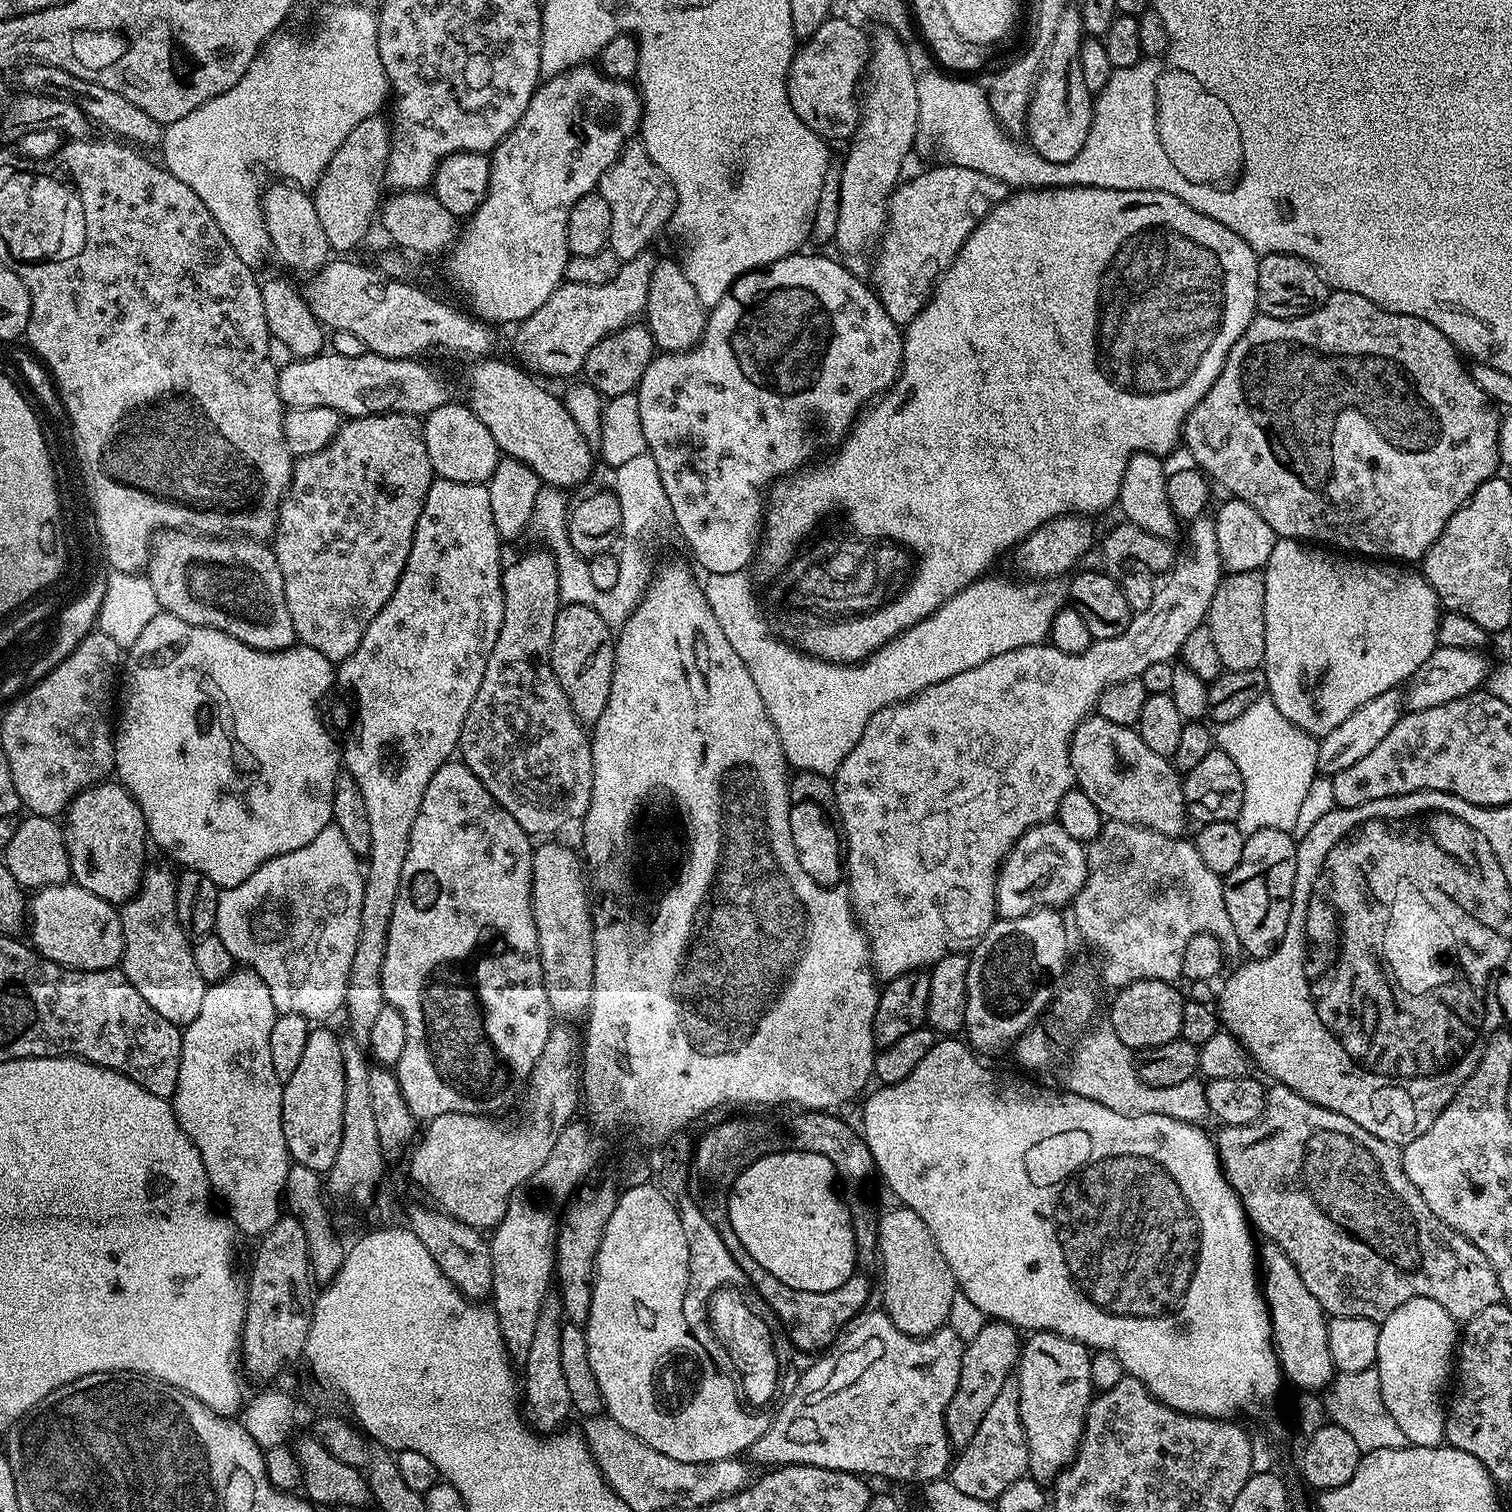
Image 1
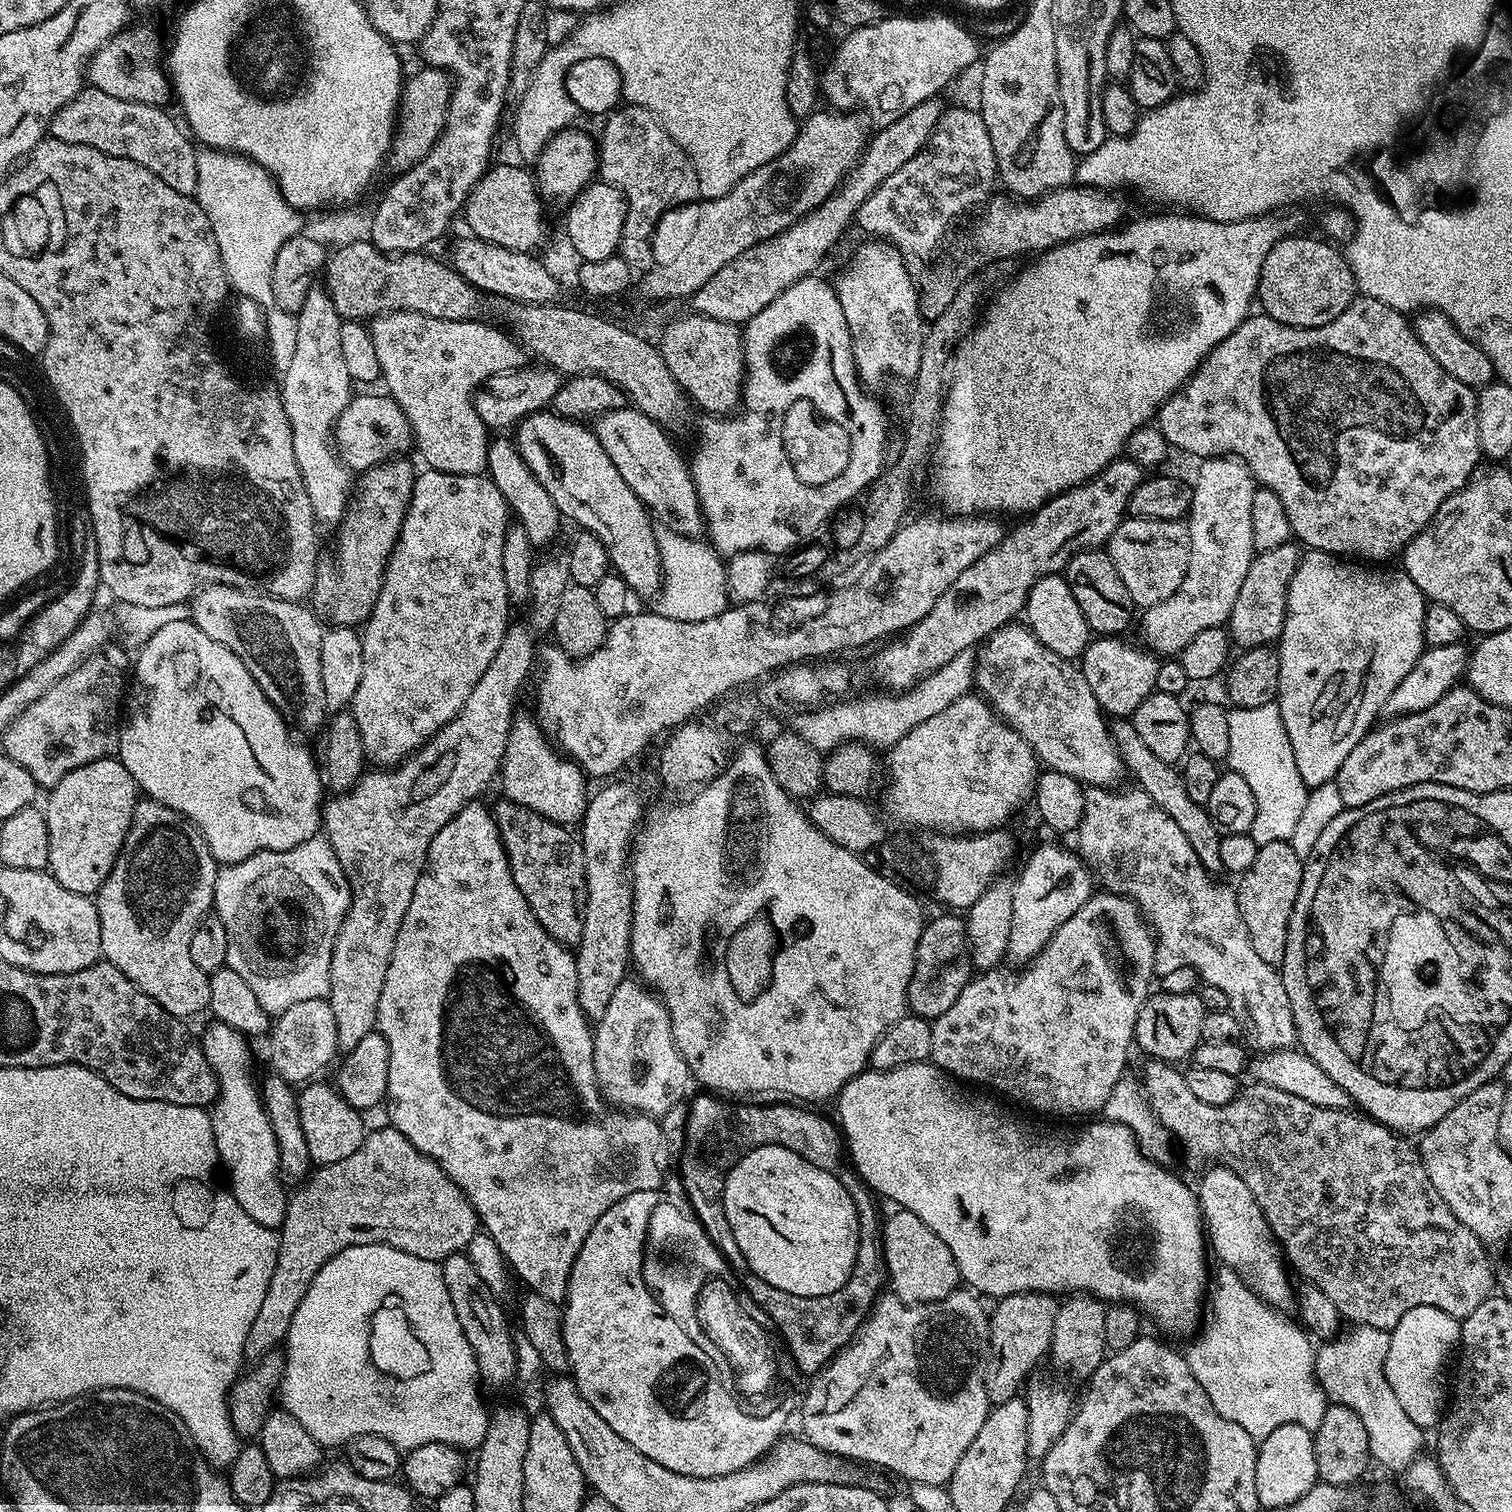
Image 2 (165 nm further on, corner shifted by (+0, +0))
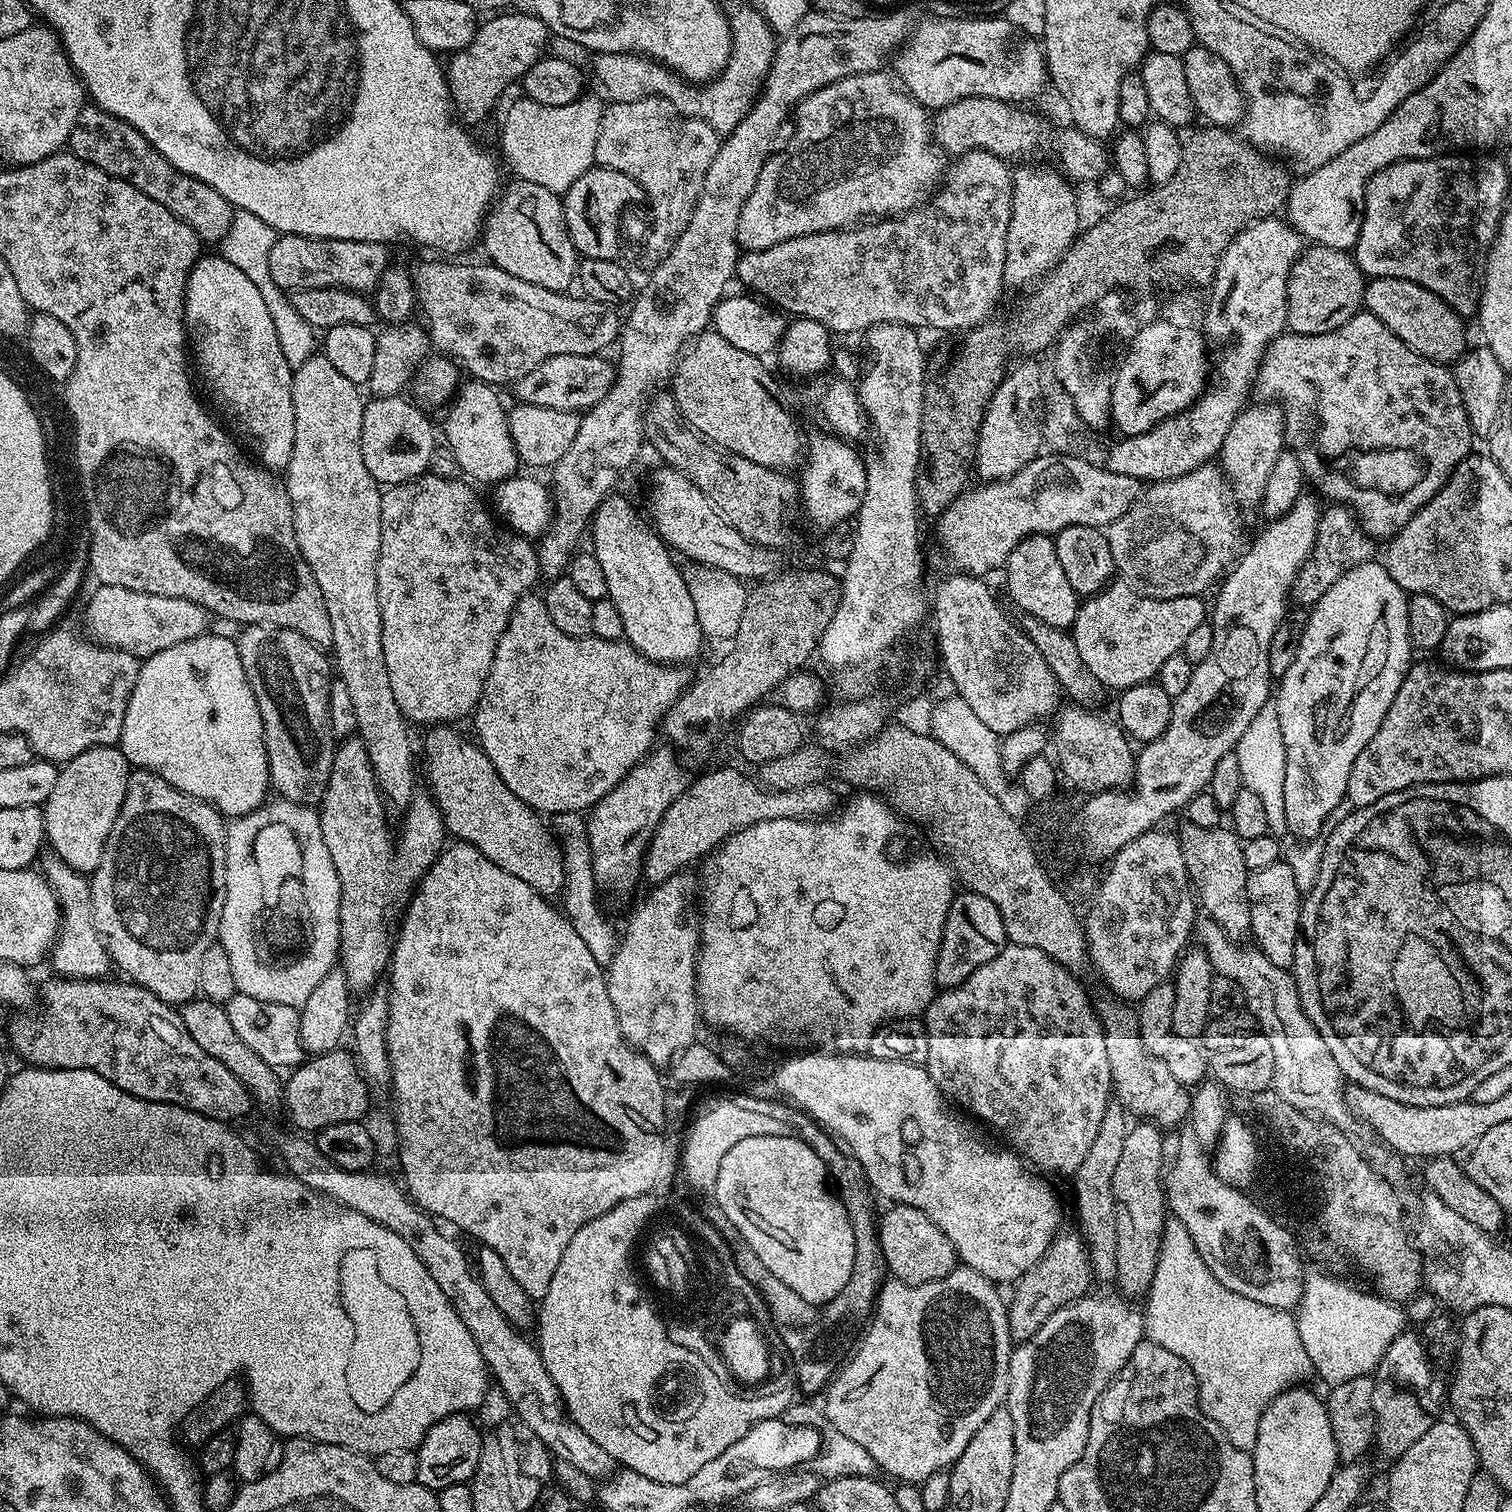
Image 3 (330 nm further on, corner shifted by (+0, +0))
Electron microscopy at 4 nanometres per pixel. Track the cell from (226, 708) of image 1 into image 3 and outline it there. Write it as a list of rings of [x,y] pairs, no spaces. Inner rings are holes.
[[[205,634],[198,638],[190,638],[190,642],[178,642],[178,646],[170,646],[170,650],[162,650],[158,654],[147,657],[140,665],[136,685],[130,694],[130,702],[126,706],[126,718],[122,722],[122,734],[118,747],[133,769],[145,768],[147,772],[166,778],[166,782],[170,782],[170,786],[174,786],[179,792],[184,792],[196,800],[206,801],[225,817],[235,818],[250,814],[269,799],[268,751],[264,745],[264,727],[258,702],[254,698],[254,690],[246,678],[246,670],[242,670],[242,658],[236,649],[235,640]]]

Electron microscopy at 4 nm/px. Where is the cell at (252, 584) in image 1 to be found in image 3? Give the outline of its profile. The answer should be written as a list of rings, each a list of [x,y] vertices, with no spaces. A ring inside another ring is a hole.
[[[263,624],[245,627],[236,641],[236,649],[258,702],[271,787],[275,791],[277,788],[279,795],[290,803],[319,805],[328,789],[337,750],[328,717],[330,686],[334,679],[329,657],[302,638],[302,634]]]

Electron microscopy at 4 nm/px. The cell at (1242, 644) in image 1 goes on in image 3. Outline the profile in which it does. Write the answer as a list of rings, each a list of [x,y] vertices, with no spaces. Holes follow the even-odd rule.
[[[1332,506],[1329,509],[1329,512],[1327,509],[1323,513],[1320,529],[1316,535],[1316,545],[1292,583],[1291,599],[1295,603],[1297,600],[1305,606],[1317,604],[1322,594],[1326,594],[1326,590],[1330,590],[1330,586],[1334,586],[1334,582],[1342,578],[1342,574],[1346,574],[1354,566],[1367,564],[1373,559],[1373,537],[1361,528],[1360,521],[1356,519],[1352,509],[1343,506]]]

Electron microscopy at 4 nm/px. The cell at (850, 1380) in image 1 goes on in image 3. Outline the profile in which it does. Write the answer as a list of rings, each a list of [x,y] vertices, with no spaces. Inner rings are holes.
[[[958,1266],[950,1274],[946,1274],[946,1278],[925,1284],[904,1284],[895,1278],[885,1280],[868,1326],[868,1333],[865,1334],[860,1349],[853,1354],[852,1361],[845,1368],[843,1365],[829,1383],[826,1395],[823,1397],[825,1400],[824,1404],[822,1403],[822,1411],[838,1431],[846,1434],[846,1438],[851,1438],[853,1442],[858,1442],[858,1446],[863,1446],[870,1453],[870,1458],[874,1458],[881,1473],[889,1472],[890,1475],[897,1476],[895,1479],[900,1482],[923,1482],[926,1478],[930,1478],[930,1474],[951,1469],[956,1459],[966,1450],[966,1446],[970,1446],[970,1438],[978,1434],[986,1418],[990,1418],[990,1414],[994,1414],[994,1410],[1001,1408],[1008,1399],[1008,1371],[1014,1347],[1008,1329],[1008,1309],[1002,1302],[993,1281],[978,1274],[978,1270]]]

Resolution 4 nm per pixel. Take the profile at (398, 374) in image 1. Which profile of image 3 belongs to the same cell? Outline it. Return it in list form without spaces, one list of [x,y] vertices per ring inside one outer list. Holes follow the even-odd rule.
[[[558,354],[554,358],[546,358],[530,374],[515,381],[515,399],[521,404],[546,406],[559,412],[583,414],[593,408],[606,394],[610,394],[612,385],[616,383],[618,368],[615,363],[607,360],[607,355],[597,354]]]

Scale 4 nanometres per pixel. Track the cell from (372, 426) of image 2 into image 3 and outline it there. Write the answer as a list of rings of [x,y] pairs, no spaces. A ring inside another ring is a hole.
[[[373,397],[365,403],[362,422],[362,458],[376,482],[382,486],[402,484],[423,475],[434,452],[434,430],[423,412],[405,397]]]

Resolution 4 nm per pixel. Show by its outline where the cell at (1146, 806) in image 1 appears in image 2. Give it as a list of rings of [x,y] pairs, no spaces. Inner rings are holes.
[[[1020,622],[1006,624],[992,633],[983,641],[980,650],[980,656],[978,652],[975,657],[975,691],[992,705],[1000,719],[1005,720],[1035,750],[1037,761],[1045,769],[1070,774],[1070,778],[1094,788],[1111,789],[1119,785],[1116,783],[1125,778],[1126,769],[1112,737],[1112,729],[1105,713],[1100,711],[1098,698],[1094,698],[1083,672],[1073,661],[1054,654],[1054,650],[1046,650],[1031,628]]]

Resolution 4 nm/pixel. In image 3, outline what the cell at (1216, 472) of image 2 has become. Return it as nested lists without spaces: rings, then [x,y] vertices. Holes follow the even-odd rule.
[[[1256,402],[1245,407],[1244,411],[1230,426],[1230,431],[1226,433],[1226,442],[1222,442],[1218,457],[1218,467],[1224,473],[1225,480],[1232,486],[1233,492],[1241,501],[1244,500],[1252,506],[1259,505],[1260,495],[1266,486],[1266,478],[1270,478],[1270,470],[1274,470],[1274,462],[1278,462],[1281,452],[1285,451],[1284,442],[1284,409],[1276,402]]]

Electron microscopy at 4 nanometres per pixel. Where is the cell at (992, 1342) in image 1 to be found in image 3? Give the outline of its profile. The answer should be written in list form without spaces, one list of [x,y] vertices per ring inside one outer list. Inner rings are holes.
[[[1065,1231],[1049,1248],[1048,1252],[1026,1274],[1015,1281],[1012,1302],[1007,1305],[1008,1329],[1013,1341],[1028,1340],[1060,1308],[1073,1304],[1089,1291],[1088,1283],[1093,1283],[1092,1267],[1088,1261],[1088,1248],[1079,1231]]]

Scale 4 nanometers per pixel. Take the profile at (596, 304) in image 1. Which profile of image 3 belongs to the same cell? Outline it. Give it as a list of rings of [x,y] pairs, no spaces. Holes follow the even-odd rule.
[[[863,72],[842,78],[795,105],[794,138],[787,148],[768,157],[750,198],[742,206],[736,231],[736,242],[741,249],[757,252],[799,236],[856,226],[865,218],[892,218],[911,212],[921,203],[920,195],[941,179],[946,164],[940,161],[941,153],[934,143],[929,109],[886,73]]]

